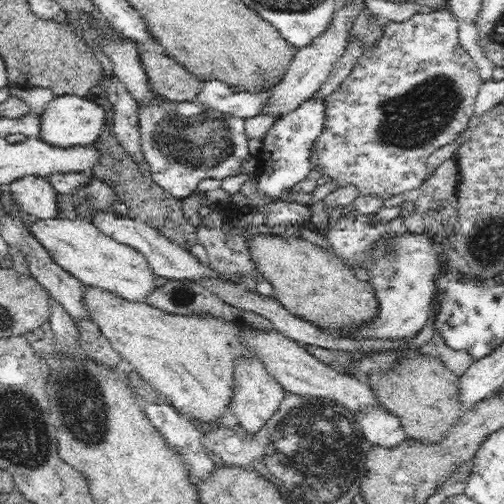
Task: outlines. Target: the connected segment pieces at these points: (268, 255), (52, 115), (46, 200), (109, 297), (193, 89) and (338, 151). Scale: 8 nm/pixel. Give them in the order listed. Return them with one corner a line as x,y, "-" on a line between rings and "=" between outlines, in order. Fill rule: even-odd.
273,232
252,233
246,237
246,247
260,278
272,285
272,296
293,315
324,326
354,326
376,316
378,301
371,281
360,280
356,271
338,258
331,249
306,241
298,234
282,236
=
76,95
54,96
39,113
40,130
37,136
54,148
90,146
105,128
105,112
99,101
88,101
=
24,174
12,180
7,187
22,212
38,218
50,219
57,216
57,192
48,177
39,174
=
84,286
82,288
82,309
88,318
100,329
101,335
108,340
112,349
120,357
127,359
136,372
165,398
168,403
180,411
206,421
219,420
223,416
230,390
232,390
232,360
238,354
248,354
244,345
236,337
236,326
225,319
200,319
196,315
168,314
146,301
132,302
118,296
114,292
97,287
=
154,50
138,51
139,62
144,68
148,88
154,93
167,98
168,100
196,100
197,94
202,88
202,78
194,75
186,66
176,61
176,58
167,53
156,54
=
446,7
437,8
430,14
415,13
410,19
405,19
403,22
383,21
380,39
376,43
368,45
359,59
350,75
340,85
340,88
337,88
330,96
325,98
327,106
326,126
321,134
322,136
316,142
316,152
314,152
312,162
314,163
317,160
317,164
323,168
325,174
330,176
331,180
336,182
339,187
354,184
360,195
370,194
370,192
379,192
380,196
384,198
400,193
414,195
428,177
426,172
426,159
428,156
443,146
454,143
458,139
458,134
468,126
475,98
485,81
482,79
480,71
478,71
476,62
460,41
456,18

